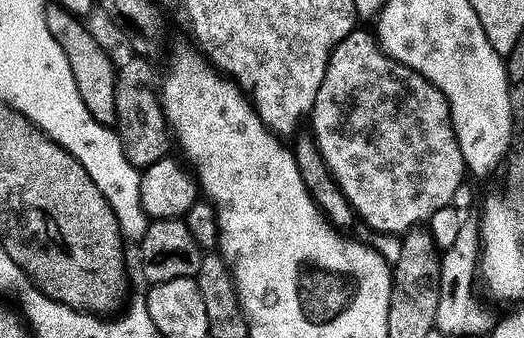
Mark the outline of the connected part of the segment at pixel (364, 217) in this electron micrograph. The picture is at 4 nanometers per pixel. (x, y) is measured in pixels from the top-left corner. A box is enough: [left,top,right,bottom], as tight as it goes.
[310,29,466,237]

